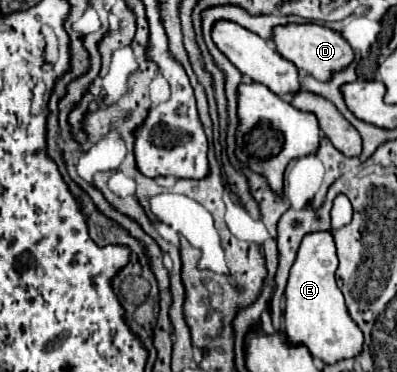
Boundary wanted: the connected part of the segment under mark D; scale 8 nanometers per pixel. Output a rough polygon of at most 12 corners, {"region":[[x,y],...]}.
{"region":[[321,25],[273,31],[277,51],[317,81],[347,69],[353,47]]}

